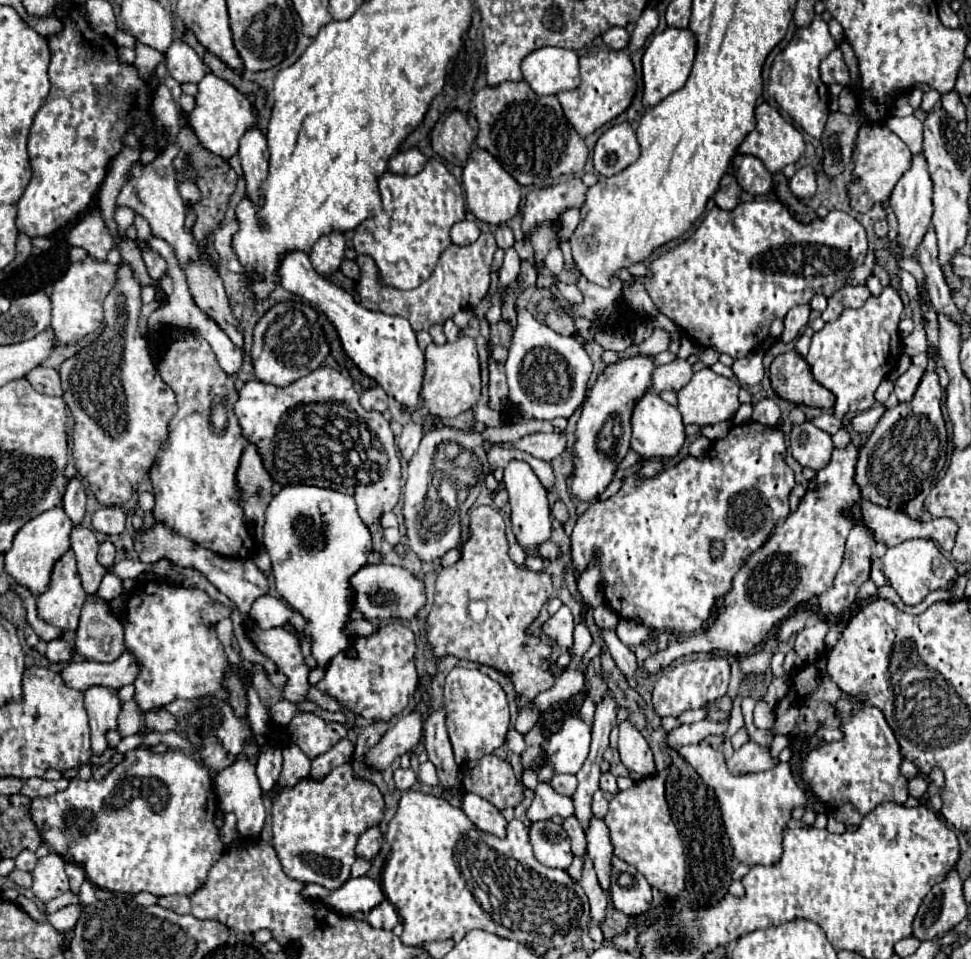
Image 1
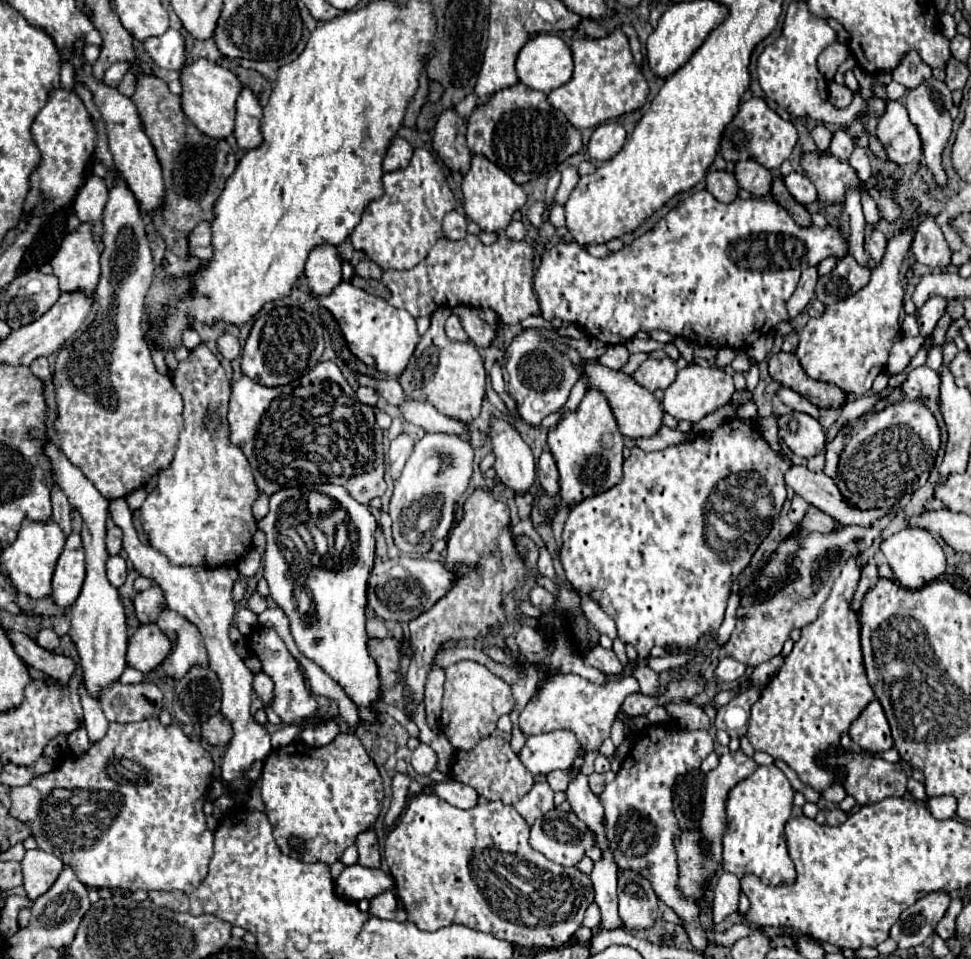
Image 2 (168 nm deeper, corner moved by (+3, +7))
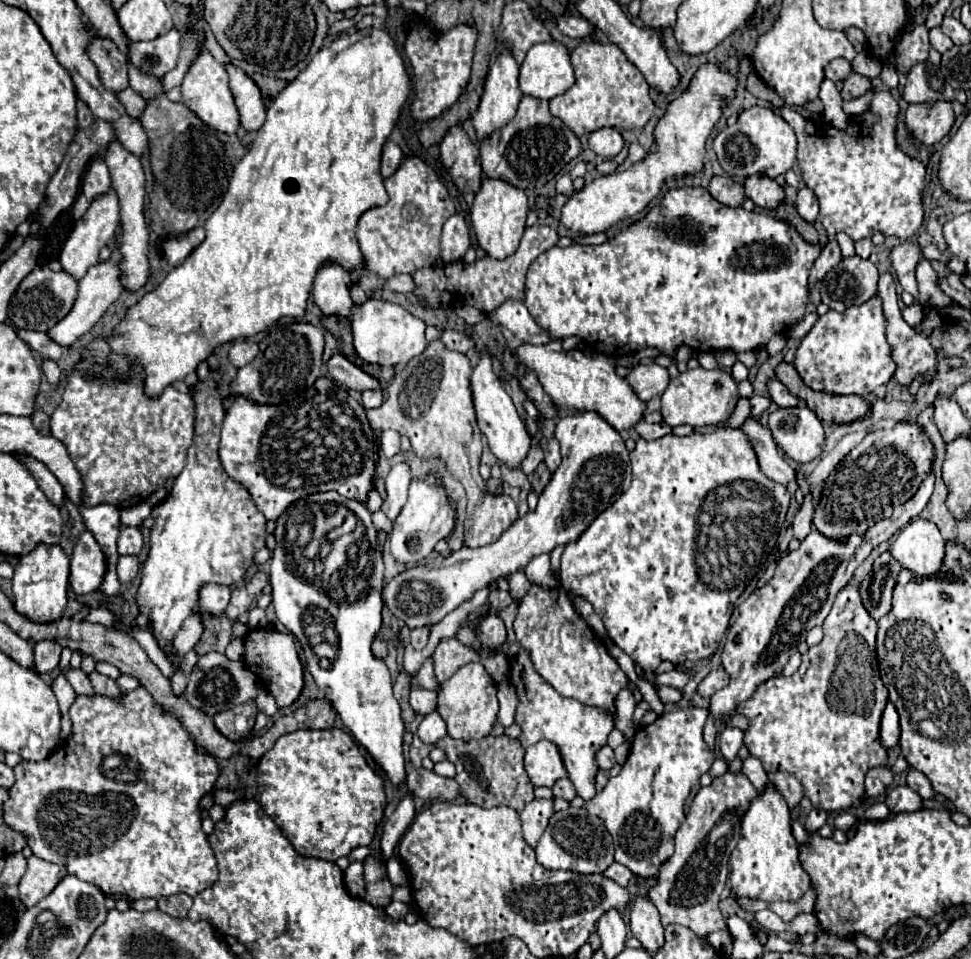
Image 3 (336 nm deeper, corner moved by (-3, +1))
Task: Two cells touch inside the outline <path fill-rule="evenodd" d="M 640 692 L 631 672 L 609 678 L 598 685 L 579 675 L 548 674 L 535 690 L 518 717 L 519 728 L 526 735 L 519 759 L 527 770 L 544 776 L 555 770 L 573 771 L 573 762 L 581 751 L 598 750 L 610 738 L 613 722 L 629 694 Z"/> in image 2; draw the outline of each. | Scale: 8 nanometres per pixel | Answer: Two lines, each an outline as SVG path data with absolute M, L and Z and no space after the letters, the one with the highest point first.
M631 672L624 676L609 678L598 685L579 675L548 674L535 690L518 717L519 728L526 736L550 733L556 729L568 729L577 736L581 751L598 750L605 739L610 738L613 722L629 694L640 692L637 680Z
M556 729L550 733L526 736L518 756L533 776L546 776L555 770L573 771L573 762L580 752L580 743L572 731Z

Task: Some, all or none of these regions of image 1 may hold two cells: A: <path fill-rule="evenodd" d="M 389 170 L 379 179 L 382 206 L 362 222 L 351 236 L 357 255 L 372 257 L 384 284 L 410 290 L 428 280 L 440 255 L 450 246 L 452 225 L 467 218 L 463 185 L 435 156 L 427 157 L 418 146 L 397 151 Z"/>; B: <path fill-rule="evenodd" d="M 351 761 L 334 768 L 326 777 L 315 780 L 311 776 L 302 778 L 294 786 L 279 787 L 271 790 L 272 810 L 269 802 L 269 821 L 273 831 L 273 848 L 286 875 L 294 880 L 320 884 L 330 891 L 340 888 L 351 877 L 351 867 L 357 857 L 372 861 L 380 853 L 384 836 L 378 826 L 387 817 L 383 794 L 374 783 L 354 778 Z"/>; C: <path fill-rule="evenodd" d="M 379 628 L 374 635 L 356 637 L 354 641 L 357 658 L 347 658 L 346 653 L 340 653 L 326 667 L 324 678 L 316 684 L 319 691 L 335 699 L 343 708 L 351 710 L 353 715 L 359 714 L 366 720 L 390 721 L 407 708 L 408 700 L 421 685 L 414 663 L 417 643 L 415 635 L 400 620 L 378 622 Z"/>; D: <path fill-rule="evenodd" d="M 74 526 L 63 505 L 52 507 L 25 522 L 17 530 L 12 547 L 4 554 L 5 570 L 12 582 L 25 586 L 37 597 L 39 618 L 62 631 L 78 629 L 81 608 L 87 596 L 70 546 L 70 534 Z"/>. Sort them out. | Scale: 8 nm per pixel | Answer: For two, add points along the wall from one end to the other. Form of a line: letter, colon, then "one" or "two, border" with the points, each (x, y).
A: two, border (427, 157), (423, 167), (415, 174), (398, 174), (388, 170)
B: two, border (377, 826), (371, 825), (357, 838), (354, 846), (357, 856)
C: one
D: two, border (70, 549), (53, 564), (47, 587), (36, 596)

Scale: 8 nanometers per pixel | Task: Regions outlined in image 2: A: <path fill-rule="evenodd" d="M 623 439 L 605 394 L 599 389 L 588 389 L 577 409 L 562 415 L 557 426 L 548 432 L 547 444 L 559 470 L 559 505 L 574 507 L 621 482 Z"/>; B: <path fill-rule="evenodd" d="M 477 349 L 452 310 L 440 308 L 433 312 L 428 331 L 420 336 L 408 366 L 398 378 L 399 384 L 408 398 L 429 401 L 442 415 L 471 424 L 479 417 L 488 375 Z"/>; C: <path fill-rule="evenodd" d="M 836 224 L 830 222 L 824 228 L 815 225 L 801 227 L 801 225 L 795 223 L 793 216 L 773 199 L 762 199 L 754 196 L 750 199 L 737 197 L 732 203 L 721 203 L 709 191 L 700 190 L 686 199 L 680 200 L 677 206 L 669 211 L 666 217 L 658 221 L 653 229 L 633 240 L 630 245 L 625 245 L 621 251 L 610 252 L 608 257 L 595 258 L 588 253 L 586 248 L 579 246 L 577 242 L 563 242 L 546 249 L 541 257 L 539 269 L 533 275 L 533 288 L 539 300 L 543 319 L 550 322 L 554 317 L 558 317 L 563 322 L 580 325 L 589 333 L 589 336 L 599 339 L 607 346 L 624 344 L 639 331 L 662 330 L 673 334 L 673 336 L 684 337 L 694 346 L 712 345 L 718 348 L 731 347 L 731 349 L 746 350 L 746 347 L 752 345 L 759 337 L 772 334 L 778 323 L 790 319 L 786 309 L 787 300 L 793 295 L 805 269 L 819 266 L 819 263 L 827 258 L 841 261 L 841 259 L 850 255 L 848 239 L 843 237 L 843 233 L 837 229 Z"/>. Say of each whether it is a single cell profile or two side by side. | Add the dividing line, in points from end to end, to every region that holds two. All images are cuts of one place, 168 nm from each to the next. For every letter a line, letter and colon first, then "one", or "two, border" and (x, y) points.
A: one
B: two, border (451, 315), (444, 321), (443, 329), (445, 333), (452, 340), (469, 341)
C: one

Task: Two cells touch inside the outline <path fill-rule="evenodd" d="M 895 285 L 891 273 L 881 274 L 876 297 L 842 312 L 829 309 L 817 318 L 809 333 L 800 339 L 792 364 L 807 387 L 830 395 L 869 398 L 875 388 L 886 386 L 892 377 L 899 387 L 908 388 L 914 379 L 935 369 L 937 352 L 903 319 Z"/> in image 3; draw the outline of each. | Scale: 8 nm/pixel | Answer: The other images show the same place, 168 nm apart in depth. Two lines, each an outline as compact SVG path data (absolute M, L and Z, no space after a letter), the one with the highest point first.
M891 273L881 274L878 279L876 296L880 297L880 304L882 304L882 311L886 322L885 335L887 344L891 347L891 359L896 365L893 377L895 377L899 387L908 388L914 379L923 377L925 373L935 369L938 355L927 338L920 335L914 327L910 327L905 319L903 319L902 311L899 310L899 305L897 305L899 299L895 285L896 283Z
M878 296L842 312L829 309L800 339L792 365L813 391L869 398L875 388L886 386L895 374L896 365L891 359L885 330L885 316Z

